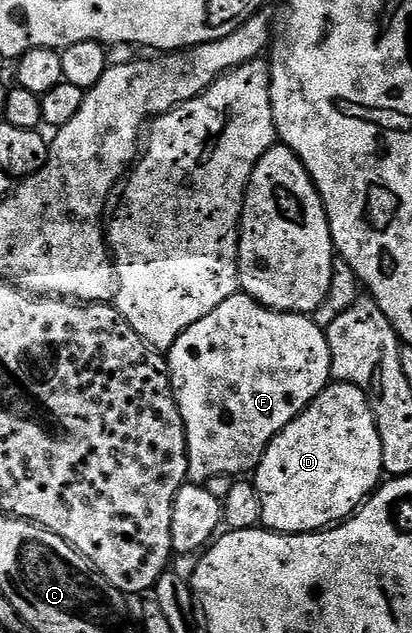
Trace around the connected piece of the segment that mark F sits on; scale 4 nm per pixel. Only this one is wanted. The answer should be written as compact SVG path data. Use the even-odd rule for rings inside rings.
M237 293L233 297L221 301L221 305L217 305L217 309L213 309L213 313L205 313L205 317L201 317L201 321L189 325L189 329L185 329L185 333L181 333L181 337L177 337L177 341L171 346L170 351L166 352L165 358L171 374L171 388L175 394L181 421L185 425L187 434L187 478L195 485L206 485L211 479L222 475L243 477L254 472L265 449L273 441L273 437L277 433L281 433L281 429L285 429L285 425L292 423L327 388L327 384L332 382L331 350L327 332L316 325L311 315L298 315L292 311L274 311L263 307L253 297L242 293Z

